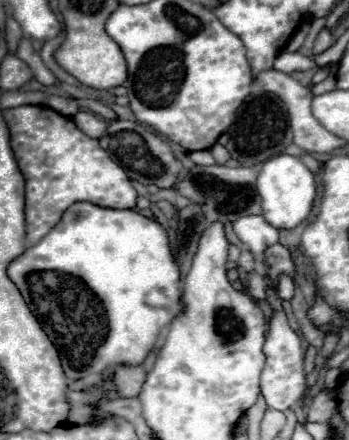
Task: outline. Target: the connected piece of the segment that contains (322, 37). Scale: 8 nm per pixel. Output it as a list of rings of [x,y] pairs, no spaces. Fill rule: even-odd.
[[[322,30],[320,34],[318,34],[318,38],[316,38],[316,44],[314,44],[314,54],[322,54],[326,48],[330,48],[330,40],[332,40],[332,36],[330,36],[330,30]]]

